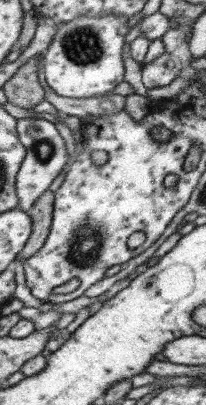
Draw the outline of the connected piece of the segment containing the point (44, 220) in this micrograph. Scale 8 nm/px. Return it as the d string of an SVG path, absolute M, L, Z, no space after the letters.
M48 188L27 212L32 221L32 231L23 252L18 254L21 260L27 260L43 246L52 223L53 203L54 193Z

